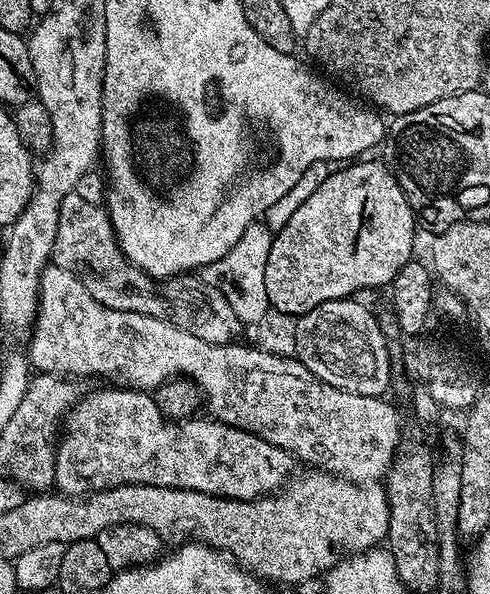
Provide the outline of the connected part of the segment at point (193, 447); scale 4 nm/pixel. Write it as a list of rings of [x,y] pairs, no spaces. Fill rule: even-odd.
[[[107,387],[111,388],[91,392],[88,396],[86,393],[65,417],[55,449],[55,488],[62,495],[82,498],[106,488],[152,484],[162,488],[197,490],[228,500],[257,500],[260,496],[278,492],[292,475],[292,453],[265,442],[244,428],[234,428],[214,418],[166,420],[150,391]]]

